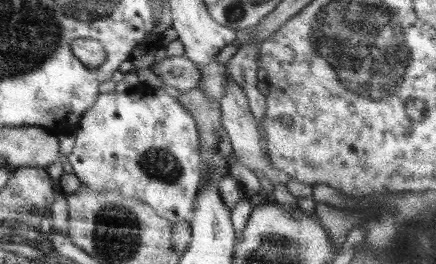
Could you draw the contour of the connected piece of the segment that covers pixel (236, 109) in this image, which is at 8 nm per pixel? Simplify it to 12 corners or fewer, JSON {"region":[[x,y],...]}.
{"region":[[230,77],[221,125],[238,162],[272,184],[292,178],[268,163],[246,93]]}

